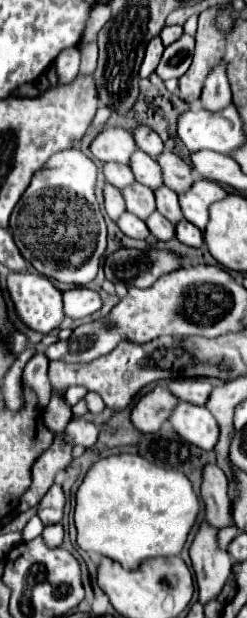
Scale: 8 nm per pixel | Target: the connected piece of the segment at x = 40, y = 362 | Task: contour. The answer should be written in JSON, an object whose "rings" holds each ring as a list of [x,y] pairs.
{"rings":[[[38,351],[38,353],[26,363],[24,375],[22,375],[24,385],[30,385],[30,387],[36,391],[42,407],[46,407],[48,401],[50,401],[50,381],[48,381],[48,375],[46,375],[48,363],[50,363],[50,361],[44,357],[44,353]]]}

